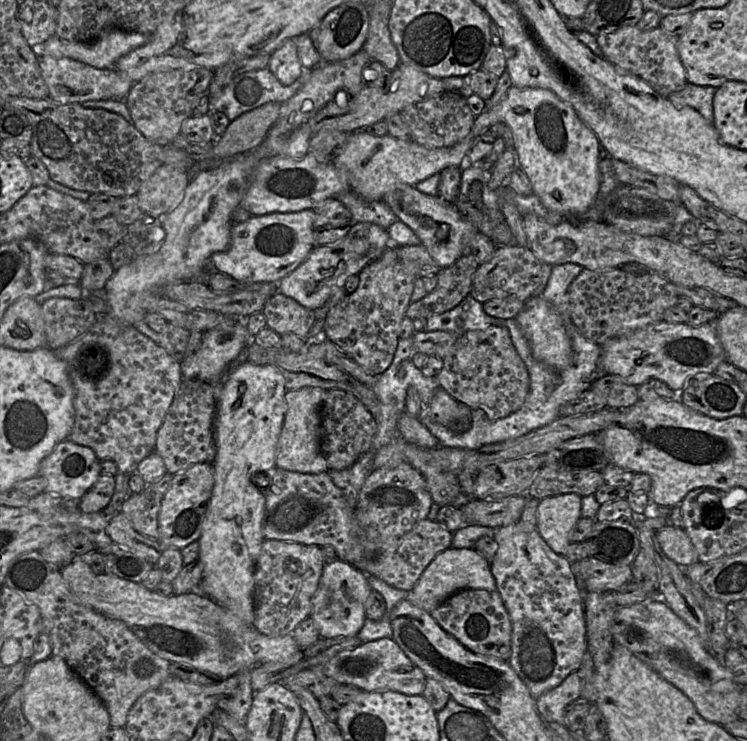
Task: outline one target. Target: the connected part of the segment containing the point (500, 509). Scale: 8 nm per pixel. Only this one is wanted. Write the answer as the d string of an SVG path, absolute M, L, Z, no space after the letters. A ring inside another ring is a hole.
M527 495L509 496L495 501L468 498L461 509L466 524L497 529L519 521L528 498Z

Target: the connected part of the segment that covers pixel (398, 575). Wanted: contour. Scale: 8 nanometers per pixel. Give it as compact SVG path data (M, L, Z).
M276 467L265 497L262 523L265 540L332 546L338 559L400 590L410 592L432 560L451 547L453 532L428 519L420 521L394 544L370 540L355 517L355 509L348 504L342 490L334 485L328 472L304 474Z

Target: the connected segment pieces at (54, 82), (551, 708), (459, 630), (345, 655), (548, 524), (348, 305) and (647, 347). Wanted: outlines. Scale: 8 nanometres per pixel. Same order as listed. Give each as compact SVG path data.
M38 57L41 75L49 89L49 99L61 103L82 103L91 100L123 101L134 82L115 69L98 69L71 58Z
M572 672L558 686L544 692L536 699L536 709L544 722L565 725L565 707L580 696L581 679L577 672Z
M463 589L450 595L430 615L447 633L470 651L508 661L511 655L512 625L497 590Z
M392 638L361 643L353 649L337 653L327 662L315 666L339 684L353 685L362 691L392 690L406 695L421 695L426 676Z
M565 493L539 500L537 531L557 554L566 554L569 534L581 517L581 498L575 493Z
M387 251L359 273L359 285L351 294L345 295L337 304L330 307L324 323L324 334L343 352L350 355L367 372L380 375L392 364L399 341L399 330L406 309L412 303L413 277L395 267L393 251Z
M663 320L610 338L601 345L601 351L600 364L606 374L618 375L634 386L657 379L674 391L682 391L686 382L697 374L714 374L717 366L726 360L715 322L691 326Z

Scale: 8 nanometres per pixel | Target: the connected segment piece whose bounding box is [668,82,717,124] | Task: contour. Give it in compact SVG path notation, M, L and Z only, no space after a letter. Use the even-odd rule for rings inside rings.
M687 83L685 87L669 95L676 108L689 106L697 110L709 124L714 123L713 100L717 88Z

